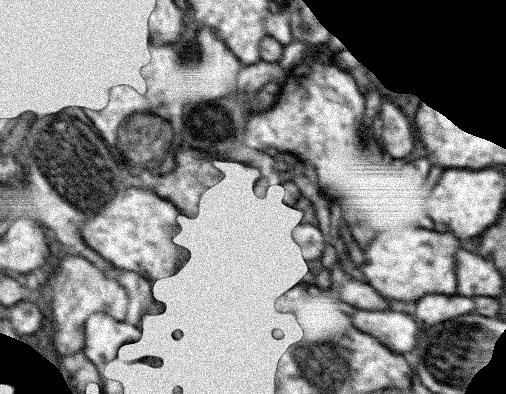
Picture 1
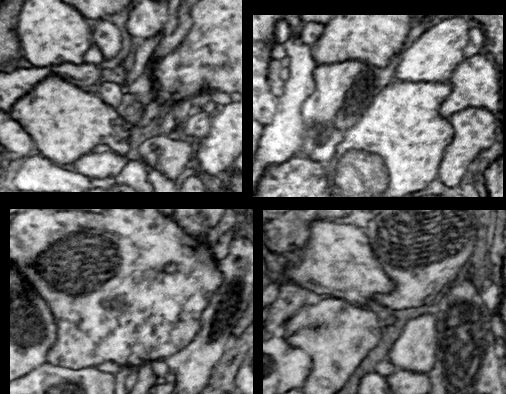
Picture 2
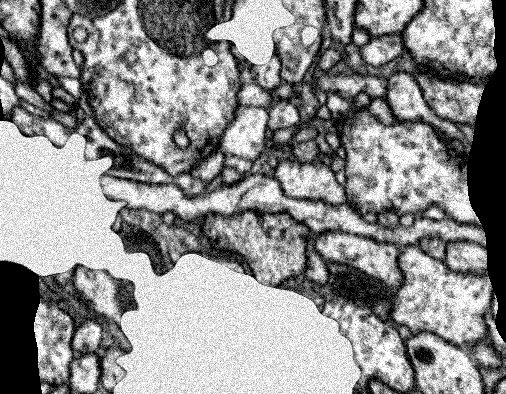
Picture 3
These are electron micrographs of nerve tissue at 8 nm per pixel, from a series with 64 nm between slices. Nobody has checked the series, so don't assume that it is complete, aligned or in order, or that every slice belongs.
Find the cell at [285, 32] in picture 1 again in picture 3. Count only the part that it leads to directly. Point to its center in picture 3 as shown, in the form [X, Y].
[468, 258]

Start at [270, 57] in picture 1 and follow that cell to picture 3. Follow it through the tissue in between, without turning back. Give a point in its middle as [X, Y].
[434, 247]

